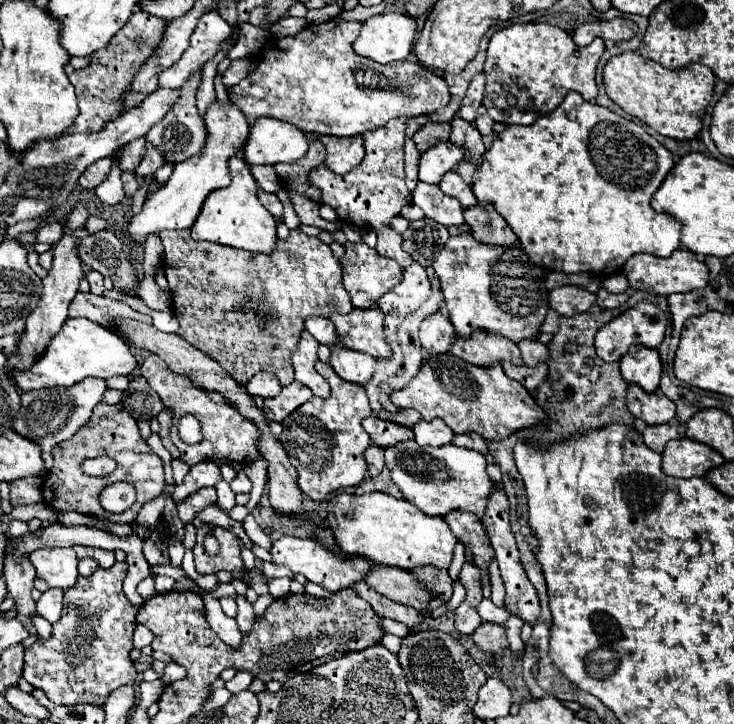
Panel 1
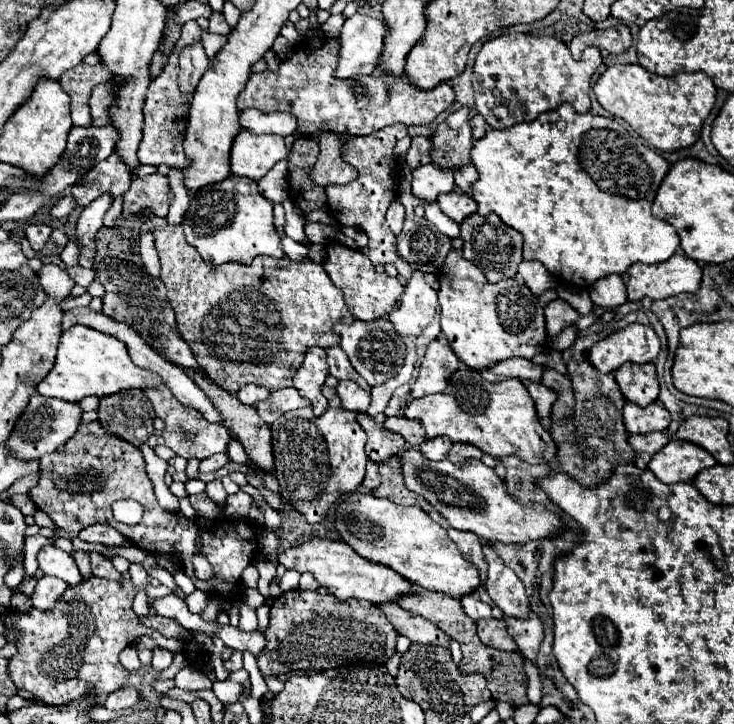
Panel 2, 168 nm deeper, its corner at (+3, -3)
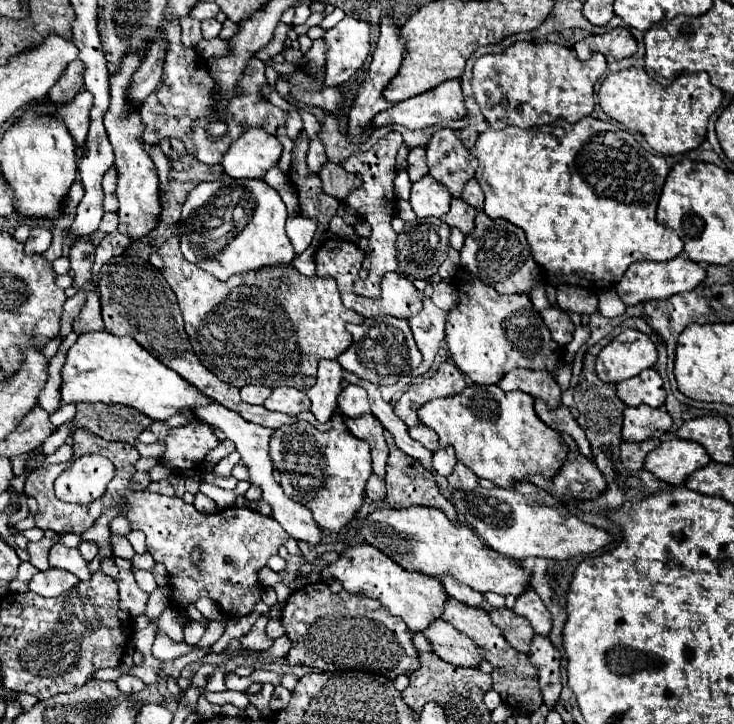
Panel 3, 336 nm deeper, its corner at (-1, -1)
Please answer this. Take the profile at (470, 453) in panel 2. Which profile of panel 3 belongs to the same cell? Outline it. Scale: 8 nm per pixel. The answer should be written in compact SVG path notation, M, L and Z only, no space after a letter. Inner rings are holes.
M457 461L453 473L447 477L447 481L455 489L475 489L479 485L477 475L467 465L463 465L461 461Z

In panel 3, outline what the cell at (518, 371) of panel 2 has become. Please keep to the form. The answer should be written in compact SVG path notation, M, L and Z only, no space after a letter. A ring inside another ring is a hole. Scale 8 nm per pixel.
M513 369L499 381L499 387L503 391L521 389L533 397L547 401L549 407L557 407L561 403L561 387L549 371Z

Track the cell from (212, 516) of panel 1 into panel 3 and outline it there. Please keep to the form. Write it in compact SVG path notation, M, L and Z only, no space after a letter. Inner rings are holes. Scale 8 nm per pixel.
M266 615L261 616L252 626L251 630L241 639L241 648L252 651L263 651L268 649L274 639L265 634L266 624L269 618Z

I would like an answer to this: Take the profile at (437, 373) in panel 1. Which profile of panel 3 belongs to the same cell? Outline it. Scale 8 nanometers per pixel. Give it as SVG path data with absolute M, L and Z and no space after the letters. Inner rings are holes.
M471 383L463 389L463 393L433 399L419 407L417 415L421 417L421 423L431 427L439 435L439 445L451 445L457 453L457 459L463 461L473 469L477 477L491 479L499 487L511 487L515 481L527 479L529 475L541 473L545 477L557 475L557 471L567 461L567 445L563 443L561 435L547 427L533 409L533 397L523 391L511 391L505 393L499 385L477 385Z

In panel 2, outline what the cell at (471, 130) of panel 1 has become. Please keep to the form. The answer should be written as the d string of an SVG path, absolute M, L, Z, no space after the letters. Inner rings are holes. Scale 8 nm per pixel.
M473 165L457 169L457 173L455 173L455 185L459 187L459 191L463 191L467 195L471 195L471 185L477 179L479 179L479 173L477 173L477 169Z

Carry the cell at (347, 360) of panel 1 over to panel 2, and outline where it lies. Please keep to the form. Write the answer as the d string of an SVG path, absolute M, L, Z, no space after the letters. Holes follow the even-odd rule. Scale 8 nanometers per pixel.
M339 381L337 395L341 399L341 407L347 411L355 411L355 413L365 413L371 401L371 395L359 389L359 385L353 381Z

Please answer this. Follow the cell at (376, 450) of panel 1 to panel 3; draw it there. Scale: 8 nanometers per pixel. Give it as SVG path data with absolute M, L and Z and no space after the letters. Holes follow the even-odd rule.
M375 473L367 479L367 497L373 501L381 501L385 497L385 481L383 477L377 477Z

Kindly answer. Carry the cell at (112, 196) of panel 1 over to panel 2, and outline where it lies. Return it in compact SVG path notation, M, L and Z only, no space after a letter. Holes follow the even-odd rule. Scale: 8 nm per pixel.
M101 195L97 197L93 203L89 203L79 221L77 221L77 245L79 245L79 265L81 267L93 267L93 257L95 257L95 235L101 229L101 221L105 211L111 207L111 197L109 195Z

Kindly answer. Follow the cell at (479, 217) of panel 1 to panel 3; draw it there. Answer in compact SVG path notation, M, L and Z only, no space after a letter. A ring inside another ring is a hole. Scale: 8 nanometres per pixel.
M483 211L475 217L475 229L465 235L461 253L461 267L477 279L493 285L501 293L529 293L533 279L539 275L539 267L529 253L525 233L505 219L491 219Z

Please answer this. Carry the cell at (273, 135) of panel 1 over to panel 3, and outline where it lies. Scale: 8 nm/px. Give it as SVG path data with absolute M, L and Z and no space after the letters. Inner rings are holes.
M249 129L231 143L221 165L229 177L263 179L267 169L281 157L281 143L263 129Z

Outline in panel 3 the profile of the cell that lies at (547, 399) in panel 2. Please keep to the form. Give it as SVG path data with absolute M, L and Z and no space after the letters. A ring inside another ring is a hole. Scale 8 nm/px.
M535 401L535 411L537 411L537 415L541 417L541 421L543 421L545 425L549 425L551 429L569 433L569 435L577 441L579 451L581 451L585 457L589 457L589 459L591 459L589 441L587 441L585 433L581 431L581 427L577 425L577 421L573 419L573 415L571 415L569 407L561 405L561 407L557 407L557 409L549 409L549 405L547 405L547 403L543 403L543 401Z

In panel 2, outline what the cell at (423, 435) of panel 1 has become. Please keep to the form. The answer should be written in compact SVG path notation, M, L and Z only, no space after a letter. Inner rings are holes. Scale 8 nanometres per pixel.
M435 437L435 439L427 439L419 449L427 459L441 461L441 459L449 457L451 447L453 447L453 443L447 437Z

